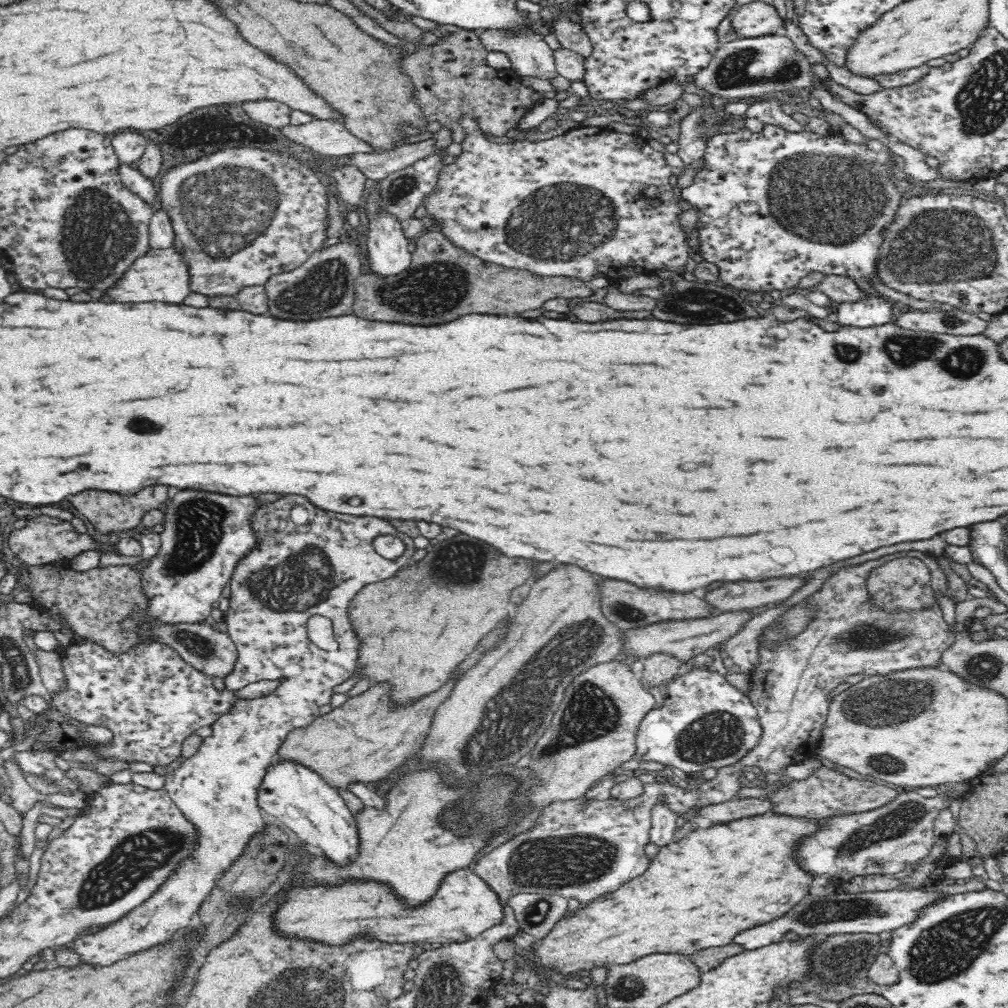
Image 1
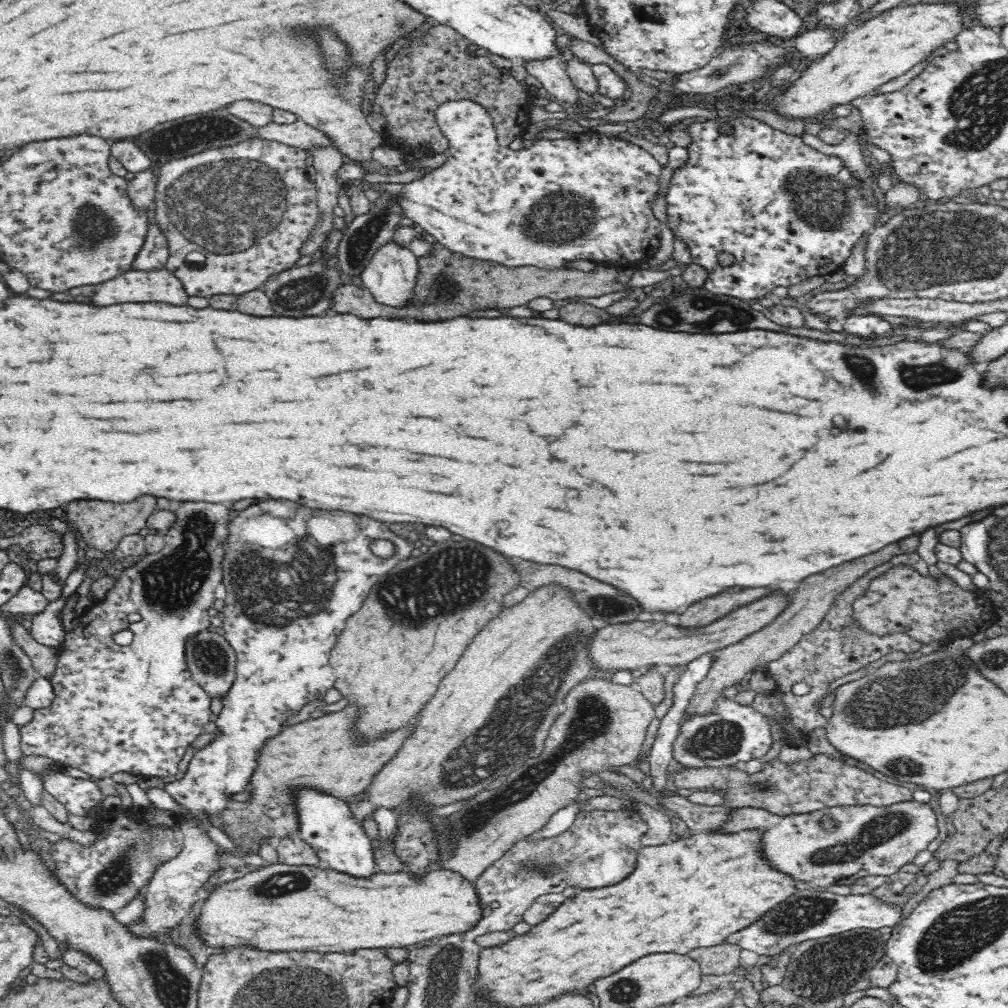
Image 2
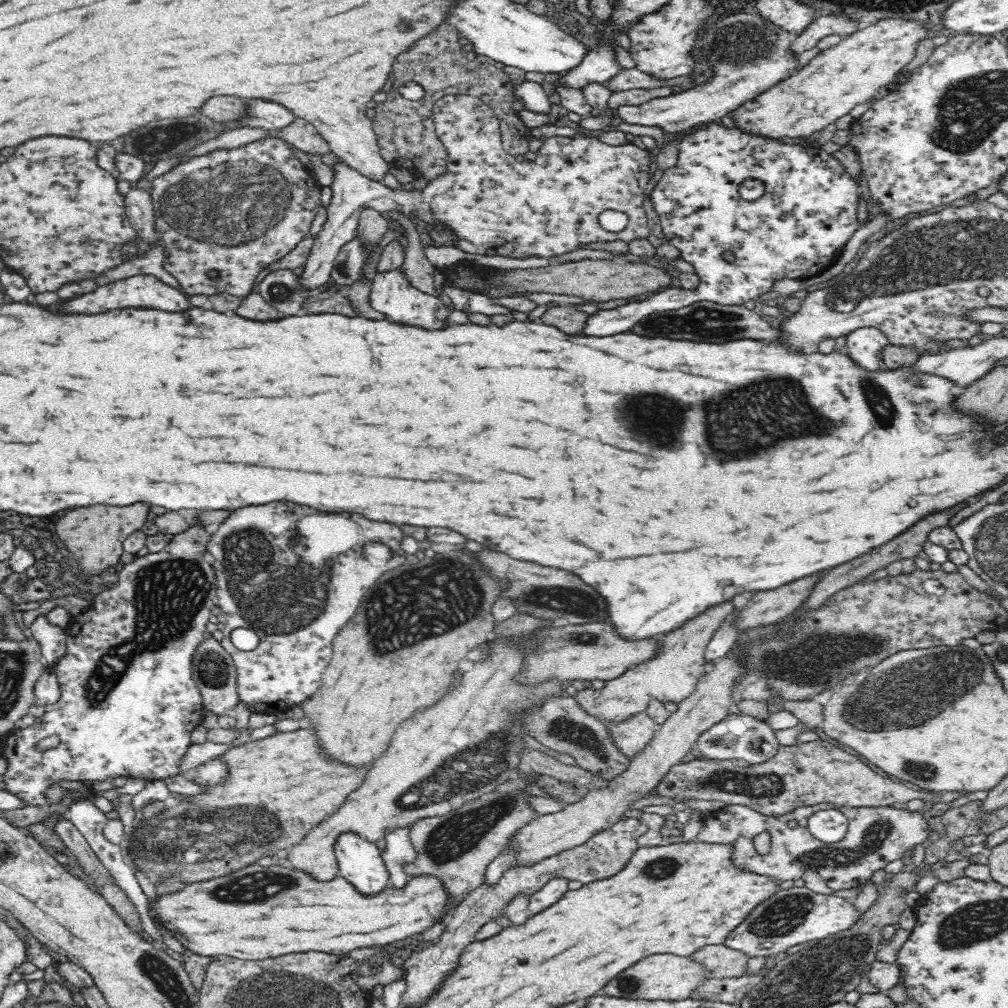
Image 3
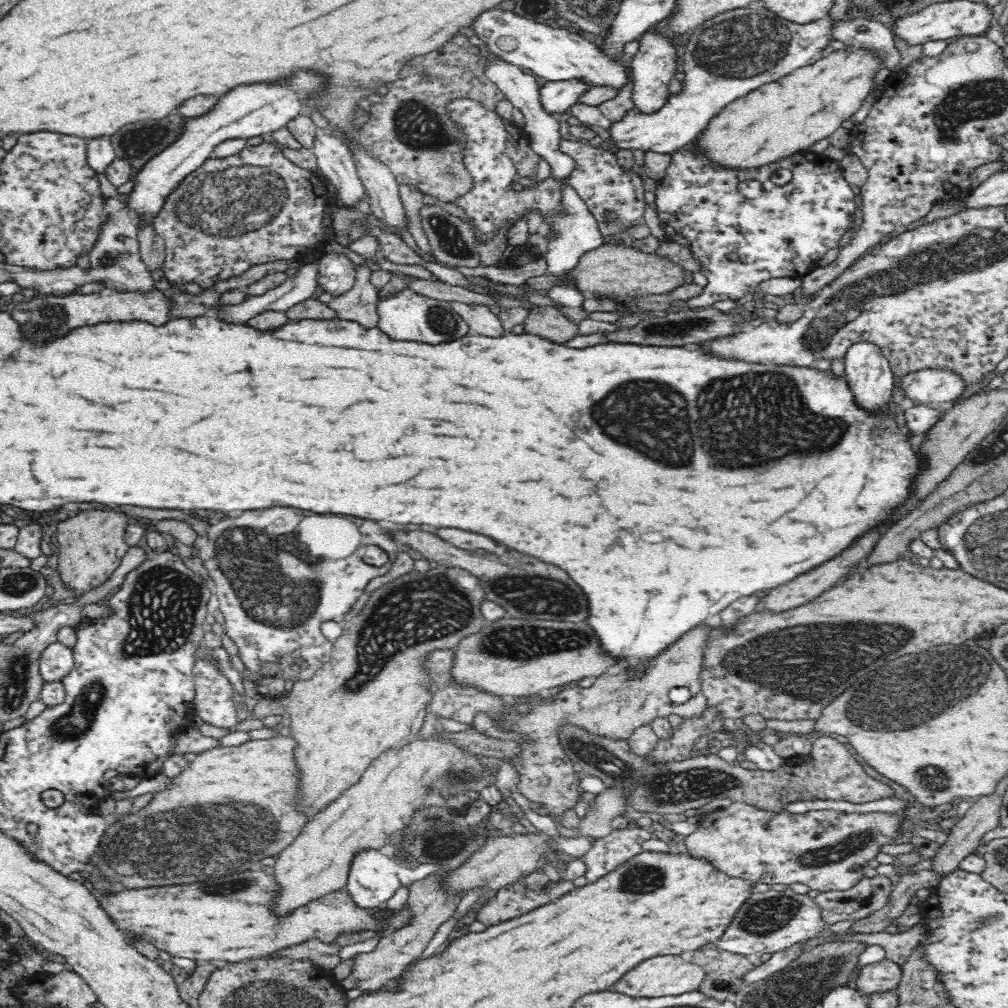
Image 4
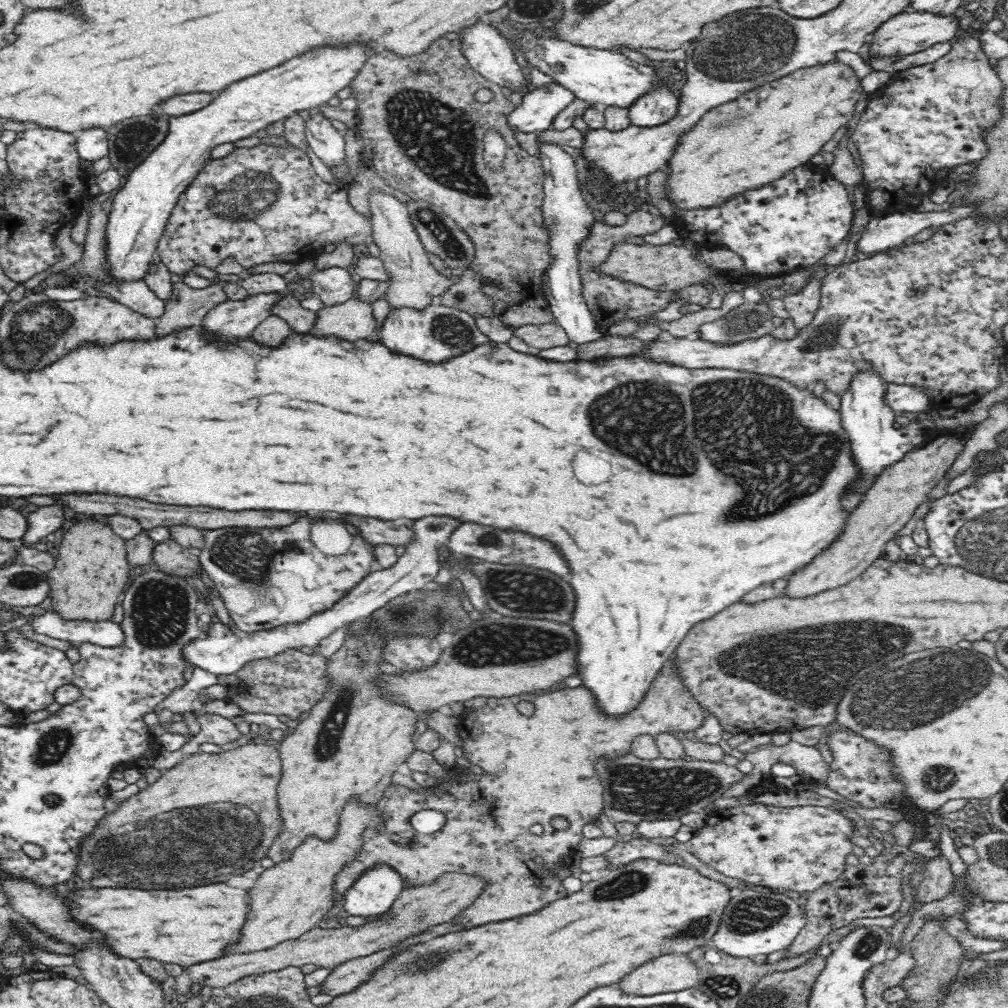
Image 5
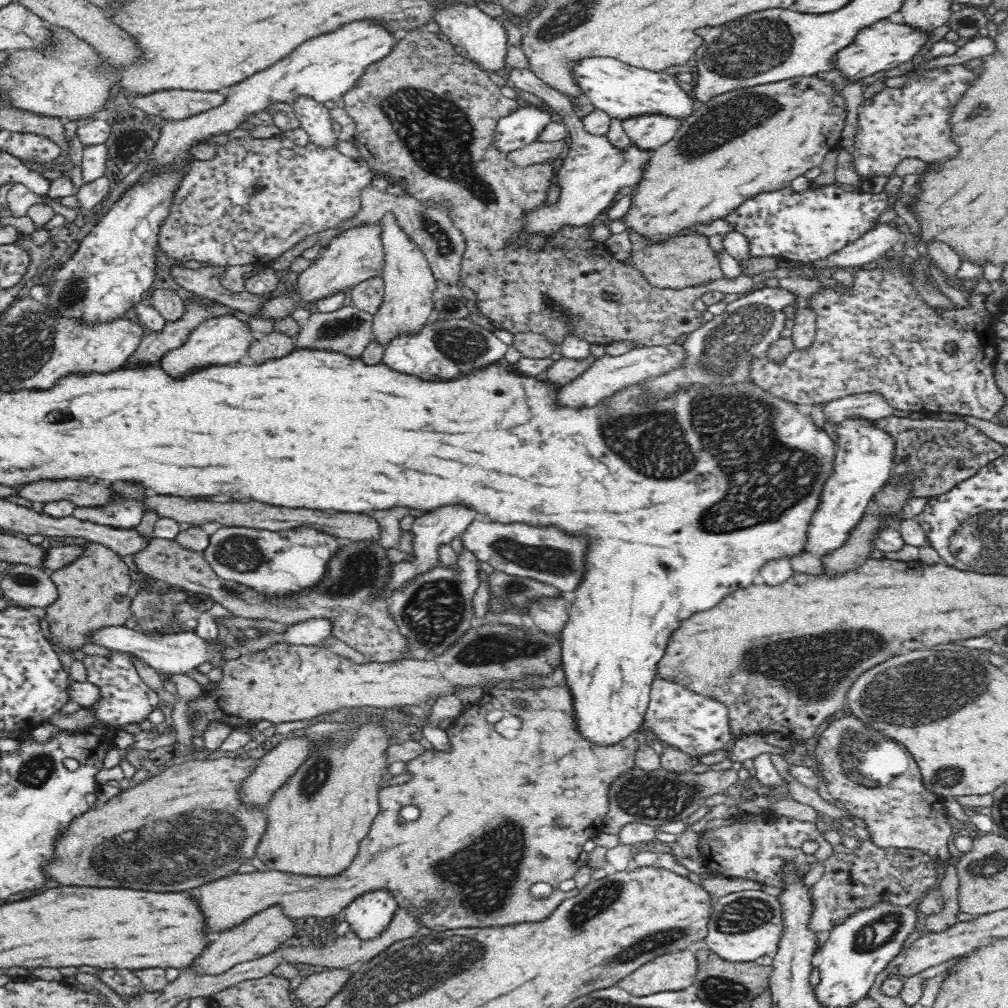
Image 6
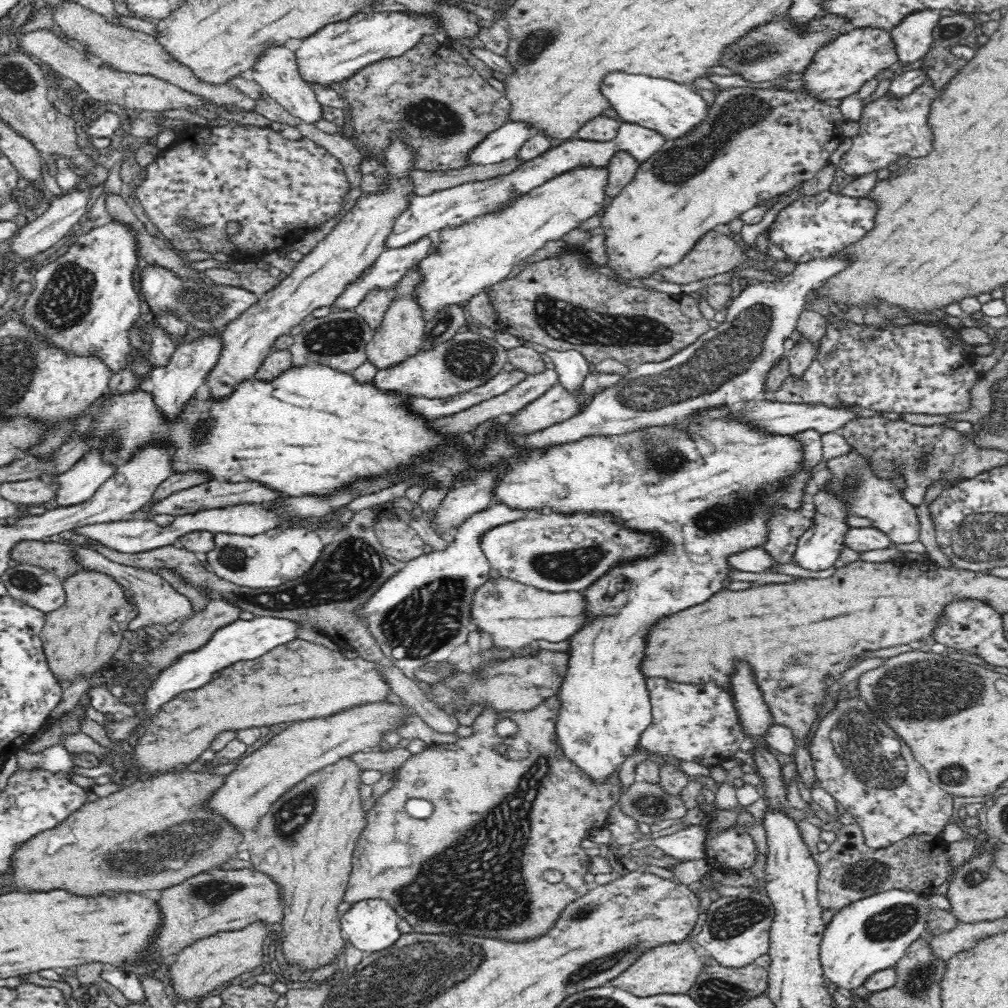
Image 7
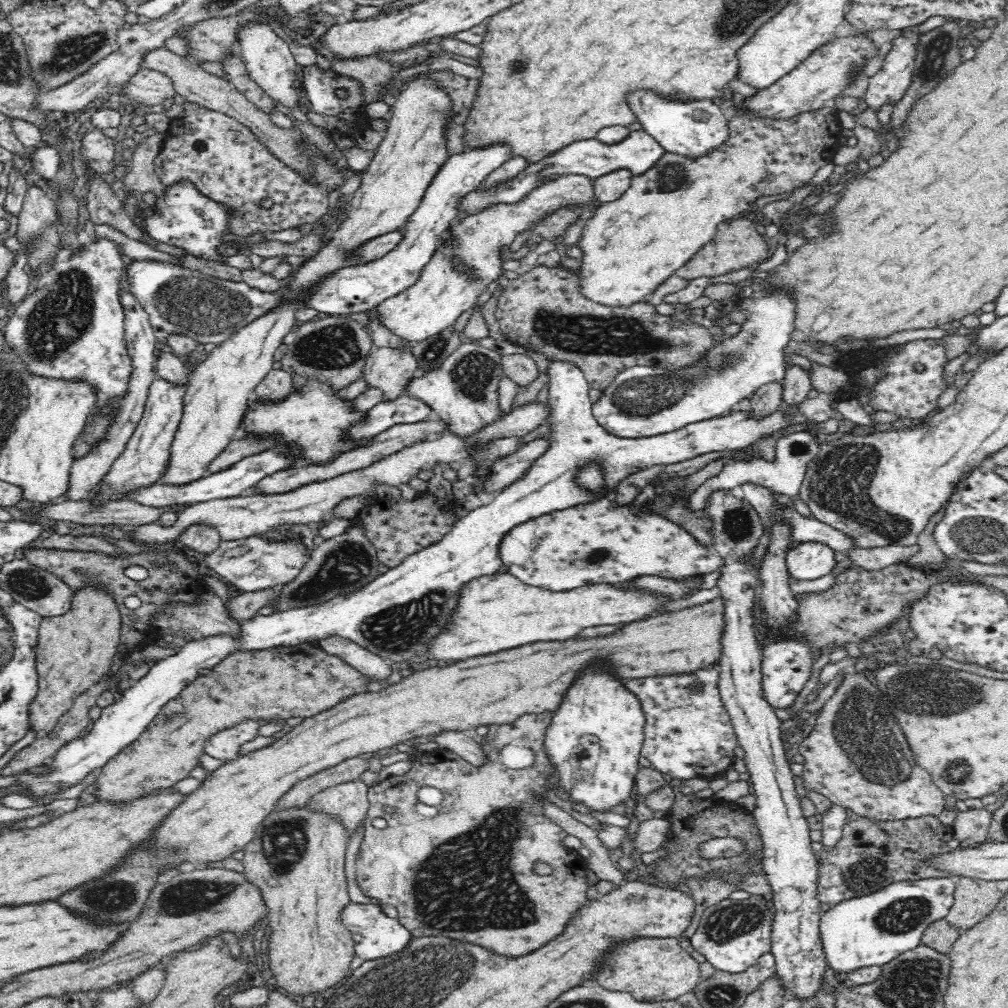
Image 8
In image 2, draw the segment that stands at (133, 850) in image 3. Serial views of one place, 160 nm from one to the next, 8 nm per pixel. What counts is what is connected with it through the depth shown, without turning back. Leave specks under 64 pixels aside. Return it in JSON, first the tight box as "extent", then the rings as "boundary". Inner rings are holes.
{"extent":[223,704,418,854],"boundary":[[[347,704],[339,712],[325,713],[320,718],[291,725],[279,736],[266,740],[267,746],[260,755],[250,784],[253,789],[249,790],[249,794],[252,798],[248,800],[246,808],[223,813],[227,835],[242,853],[259,854],[262,840],[270,837],[279,840],[298,831],[291,804],[292,788],[315,786],[342,800],[364,793],[372,785],[376,774],[396,757],[396,752],[403,748],[402,744],[410,739],[418,724],[409,722],[398,730],[366,739],[357,730],[360,720],[360,707]]]}

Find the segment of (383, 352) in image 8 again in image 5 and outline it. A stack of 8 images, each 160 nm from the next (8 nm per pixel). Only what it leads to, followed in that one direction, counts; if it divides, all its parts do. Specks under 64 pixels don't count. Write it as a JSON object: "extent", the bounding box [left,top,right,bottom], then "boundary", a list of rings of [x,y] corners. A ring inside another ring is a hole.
{"extent":[368,188,450,310],"boundary":[[[372,188],[368,204],[370,204],[372,213],[371,223],[372,229],[374,229],[372,235],[374,235],[376,245],[379,246],[380,260],[393,277],[393,280],[389,281],[386,291],[386,297],[388,297],[392,310],[402,308],[402,306],[422,310],[431,303],[435,303],[446,292],[450,280],[440,276],[430,264],[425,246],[410,220],[406,202],[392,194],[382,192],[380,188]]]}

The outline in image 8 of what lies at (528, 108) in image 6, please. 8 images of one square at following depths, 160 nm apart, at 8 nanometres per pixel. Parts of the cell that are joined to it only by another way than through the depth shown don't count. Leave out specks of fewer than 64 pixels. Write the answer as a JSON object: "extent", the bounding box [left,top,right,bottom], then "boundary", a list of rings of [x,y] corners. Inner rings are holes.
{"extent":[307,143,512,316],"boundary":[[[488,143],[483,147],[469,148],[463,153],[448,156],[426,187],[418,208],[404,225],[404,240],[383,258],[366,263],[354,263],[329,277],[314,288],[312,296],[308,298],[307,307],[318,310],[325,316],[350,316],[374,310],[383,300],[412,286],[418,280],[422,268],[432,258],[434,250],[441,244],[444,232],[457,216],[455,206],[459,200],[468,191],[484,182],[487,175],[510,157],[512,147],[508,143]]]}

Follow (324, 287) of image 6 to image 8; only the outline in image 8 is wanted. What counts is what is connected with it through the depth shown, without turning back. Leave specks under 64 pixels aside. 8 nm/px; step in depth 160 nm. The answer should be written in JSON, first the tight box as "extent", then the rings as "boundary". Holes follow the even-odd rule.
{"extent":[159,78,450,484],"boundary":[[[429,78],[412,80],[400,90],[392,105],[392,116],[382,141],[363,172],[360,186],[350,195],[350,209],[344,222],[312,258],[307,258],[291,274],[286,286],[279,291],[278,306],[252,319],[220,344],[209,347],[207,358],[188,376],[180,430],[174,438],[168,470],[159,481],[161,484],[186,484],[205,476],[208,460],[228,446],[236,432],[236,424],[241,422],[240,412],[244,412],[256,386],[270,372],[274,352],[282,344],[284,336],[298,326],[297,315],[307,308],[314,288],[350,266],[369,241],[408,223],[426,187],[450,156],[443,138],[448,113],[449,98]]]}

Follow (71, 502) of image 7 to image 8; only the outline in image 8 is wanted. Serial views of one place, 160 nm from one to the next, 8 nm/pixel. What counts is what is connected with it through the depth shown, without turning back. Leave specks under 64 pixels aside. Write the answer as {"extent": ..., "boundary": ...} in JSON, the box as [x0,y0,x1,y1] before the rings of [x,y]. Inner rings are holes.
{"extent":[64,290,159,501],"boundary":[[[122,290],[122,300],[125,306],[127,319],[124,320],[126,331],[125,339],[127,349],[131,358],[131,372],[128,378],[128,386],[125,393],[115,408],[115,413],[110,424],[105,428],[103,435],[89,448],[89,451],[82,456],[76,457],[70,465],[69,479],[64,498],[72,501],[87,501],[90,492],[104,480],[111,469],[112,464],[122,456],[128,440],[142,420],[144,414],[149,388],[154,380],[157,380],[155,370],[156,351],[159,349],[156,335],[149,321],[149,315],[140,307],[138,299],[134,294]]]}

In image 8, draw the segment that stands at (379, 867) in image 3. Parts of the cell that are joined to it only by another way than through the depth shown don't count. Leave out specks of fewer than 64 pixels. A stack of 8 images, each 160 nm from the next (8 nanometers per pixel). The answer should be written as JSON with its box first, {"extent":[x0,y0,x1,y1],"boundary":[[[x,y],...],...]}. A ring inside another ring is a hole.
{"extent":[341,901,412,960],"boundary":[[[350,901],[350,904],[344,907],[341,919],[344,927],[348,929],[348,932],[353,938],[355,955],[362,958],[362,960],[374,960],[398,952],[401,948],[404,948],[412,938],[409,931],[405,926],[402,926],[398,918],[387,916],[382,906],[378,906],[378,904],[355,904]]]}

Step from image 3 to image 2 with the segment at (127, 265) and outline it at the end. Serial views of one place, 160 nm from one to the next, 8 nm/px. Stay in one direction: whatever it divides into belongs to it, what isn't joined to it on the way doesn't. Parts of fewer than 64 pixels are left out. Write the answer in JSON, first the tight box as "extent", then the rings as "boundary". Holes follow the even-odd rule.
{"extent":[131,225,169,270],"boundary":[[[158,225],[149,226],[142,250],[132,262],[131,270],[160,270],[167,264],[169,245]]]}

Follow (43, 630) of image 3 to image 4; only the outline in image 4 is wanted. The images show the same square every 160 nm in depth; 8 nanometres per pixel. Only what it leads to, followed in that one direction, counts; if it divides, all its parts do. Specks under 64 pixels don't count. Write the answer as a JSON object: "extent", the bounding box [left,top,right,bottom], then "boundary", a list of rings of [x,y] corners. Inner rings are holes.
{"extent":[40,640,73,681],"boundary":[[[57,640],[50,643],[40,658],[40,673],[44,681],[60,681],[73,665],[73,652]]]}

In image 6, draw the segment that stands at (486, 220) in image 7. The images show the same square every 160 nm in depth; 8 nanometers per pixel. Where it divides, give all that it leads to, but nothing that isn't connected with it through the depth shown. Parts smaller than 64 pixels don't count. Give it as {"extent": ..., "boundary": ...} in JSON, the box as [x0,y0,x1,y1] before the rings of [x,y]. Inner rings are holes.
{"extent":[504,68,652,237],"boundary":[[[508,68],[504,77],[510,82],[510,85],[544,100],[552,108],[552,112],[562,118],[562,122],[567,126],[569,132],[568,149],[557,163],[554,177],[551,179],[552,185],[557,184],[560,188],[560,196],[554,204],[545,203],[538,210],[528,214],[528,218],[526,218],[528,236],[543,234],[548,237],[564,225],[590,225],[596,216],[600,216],[606,212],[606,208],[613,205],[619,197],[617,192],[626,186],[638,185],[644,180],[644,172],[652,158],[652,149],[644,149],[634,142],[627,147],[618,147],[618,145],[612,144],[606,135],[588,132],[584,128],[583,121],[574,112],[570,98],[558,89],[550,87],[530,69]]]}

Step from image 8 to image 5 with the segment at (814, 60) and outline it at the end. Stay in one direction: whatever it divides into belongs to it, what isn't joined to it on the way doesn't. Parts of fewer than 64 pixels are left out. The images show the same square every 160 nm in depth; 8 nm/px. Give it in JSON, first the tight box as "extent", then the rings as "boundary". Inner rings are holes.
{"extent":[869,11,960,56],"boundary":[[[902,11],[889,18],[872,34],[873,44],[869,53],[876,55],[904,56],[912,54],[940,42],[952,42],[960,37],[960,18],[955,13],[932,11]]]}

